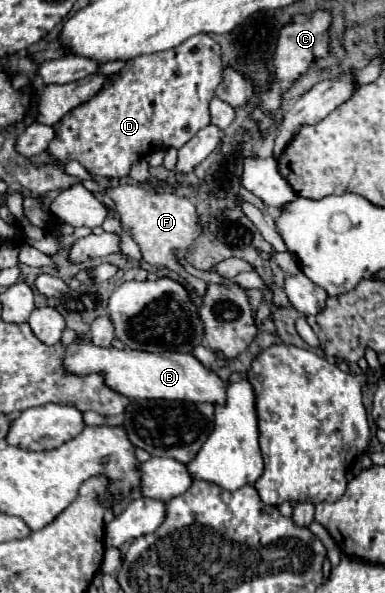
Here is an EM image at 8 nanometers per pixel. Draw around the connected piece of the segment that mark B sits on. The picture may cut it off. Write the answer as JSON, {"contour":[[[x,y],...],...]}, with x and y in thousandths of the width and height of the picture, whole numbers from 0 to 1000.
{"contour":[[[166,555],[161,578],[171,582],[166,619],[187,629],[265,626],[275,649],[338,673],[457,673],[494,680],[551,680],[577,683],[587,676],[587,646],[551,626],[535,622],[499,595],[379,595],[348,589],[270,589],[229,578],[208,578],[187,555]]]}

